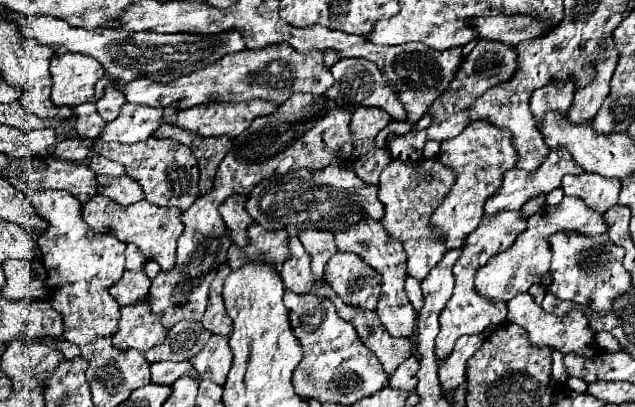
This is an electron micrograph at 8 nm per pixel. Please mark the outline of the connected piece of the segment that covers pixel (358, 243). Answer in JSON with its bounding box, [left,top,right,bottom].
[336,216,418,338]

